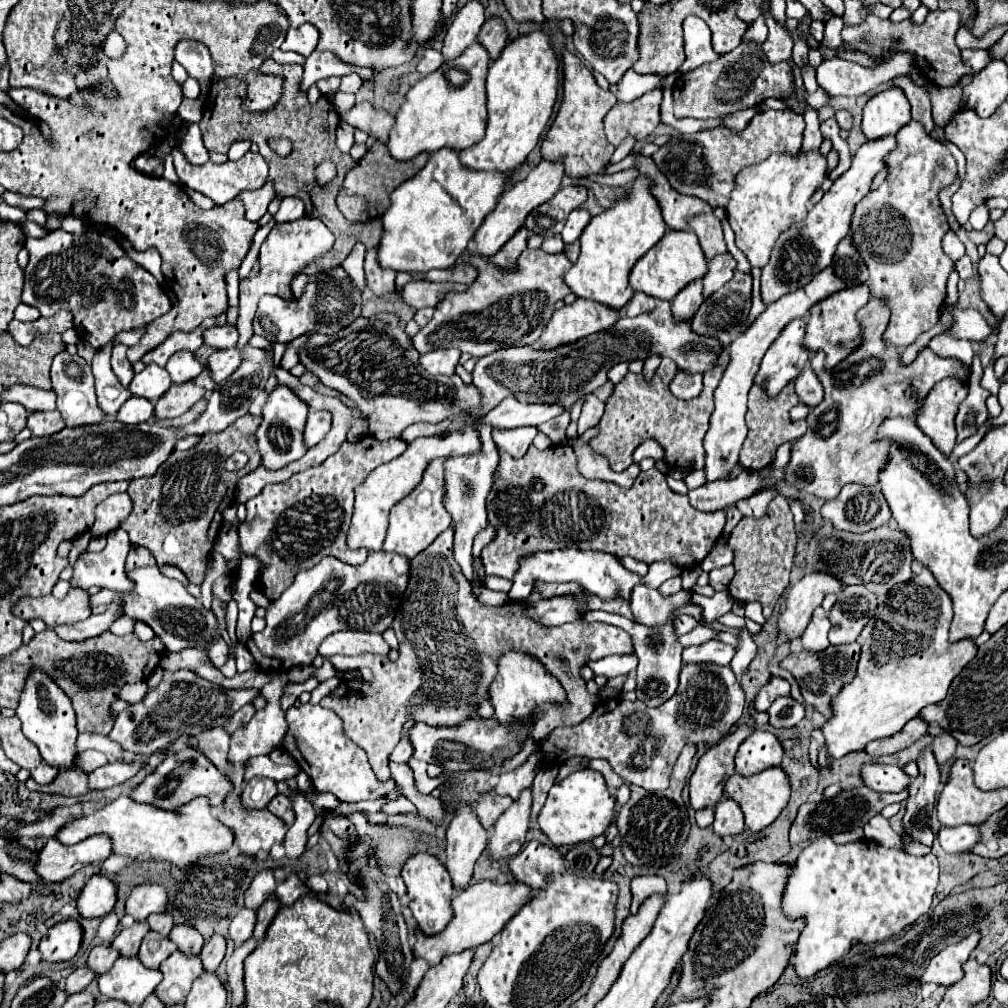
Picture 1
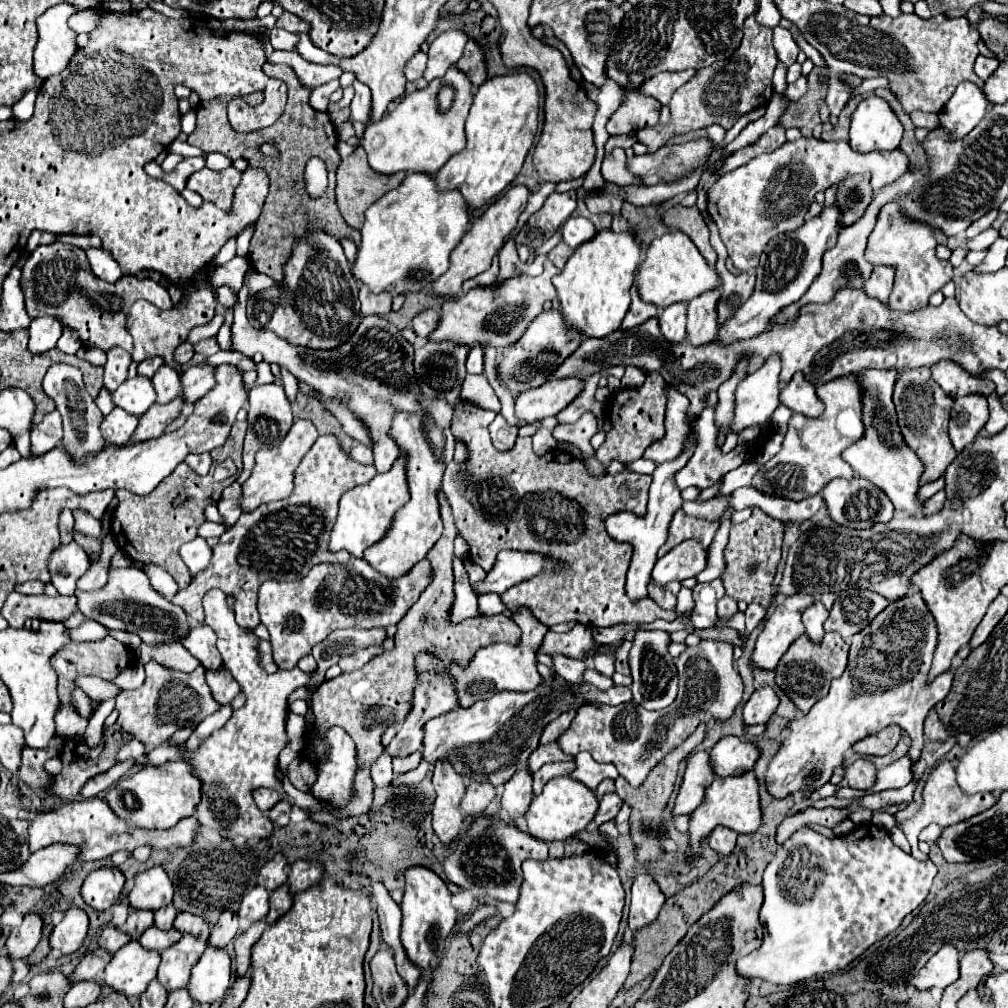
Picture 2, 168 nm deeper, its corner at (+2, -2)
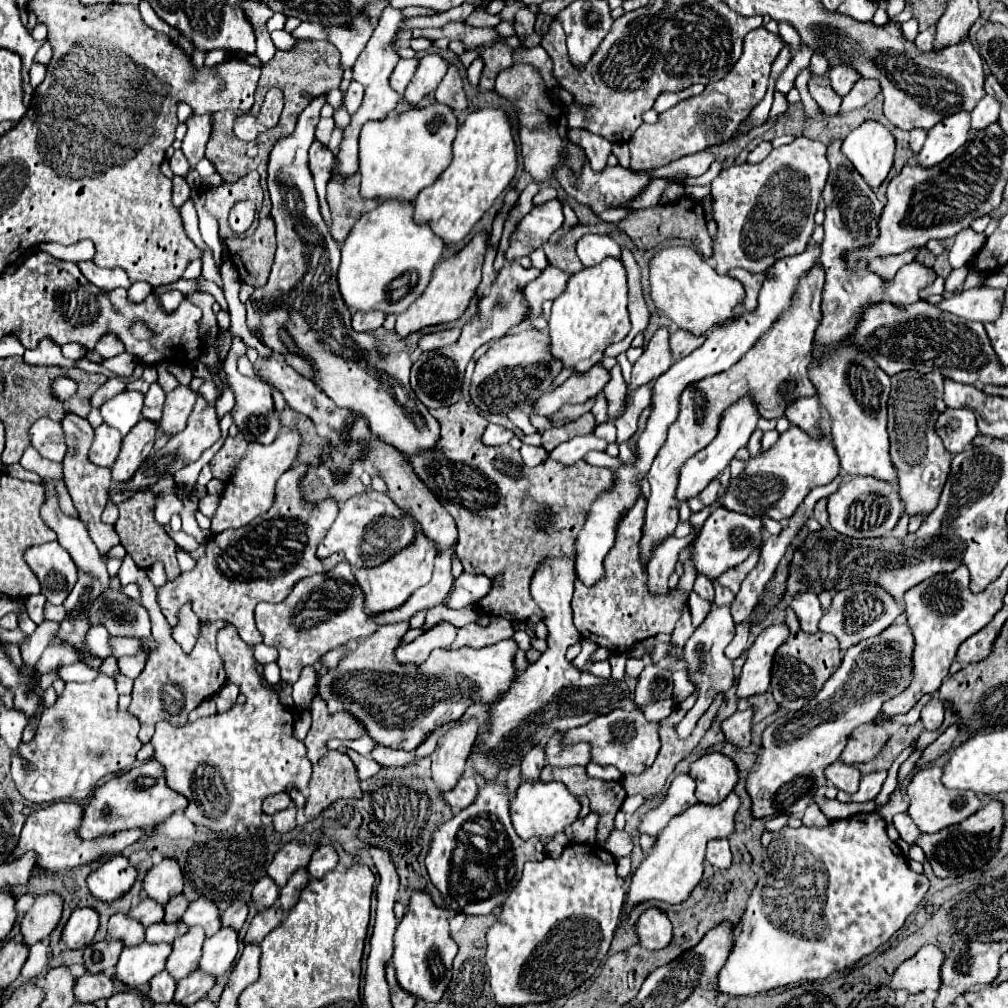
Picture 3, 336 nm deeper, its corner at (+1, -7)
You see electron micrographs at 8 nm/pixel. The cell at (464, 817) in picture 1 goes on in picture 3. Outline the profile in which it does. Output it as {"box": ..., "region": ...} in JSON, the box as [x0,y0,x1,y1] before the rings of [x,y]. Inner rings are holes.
{"box":[432,719,478,793],"region":[[[470,719],[452,727],[432,753],[432,781],[438,783],[440,793],[452,791],[464,773],[468,751],[476,741],[478,721]]]}

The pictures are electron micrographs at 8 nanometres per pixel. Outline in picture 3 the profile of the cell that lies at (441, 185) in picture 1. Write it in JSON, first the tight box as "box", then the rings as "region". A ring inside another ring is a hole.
{"box":[338,199,446,313],"region":[[[386,199],[374,211],[360,217],[352,227],[348,239],[342,247],[342,263],[338,269],[340,293],[348,307],[356,311],[384,311],[384,313],[402,313],[406,311],[428,287],[436,263],[442,259],[446,243],[428,227],[428,223],[414,221],[414,203],[400,199]]]}

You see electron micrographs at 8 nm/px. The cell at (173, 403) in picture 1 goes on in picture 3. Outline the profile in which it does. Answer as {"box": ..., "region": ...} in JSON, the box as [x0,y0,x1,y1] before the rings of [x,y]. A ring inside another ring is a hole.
{"box":[112,419,160,483],"region":[[[142,419],[126,437],[122,443],[122,451],[112,465],[112,479],[116,483],[128,481],[134,471],[140,467],[140,463],[152,453],[154,441],[160,433],[160,427],[156,421]]]}

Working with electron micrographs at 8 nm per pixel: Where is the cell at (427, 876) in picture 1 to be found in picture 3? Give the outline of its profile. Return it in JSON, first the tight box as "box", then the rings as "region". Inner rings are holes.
{"box":[392,891,456,1001],"region":[[[414,891],[408,903],[408,911],[396,927],[392,963],[396,977],[408,993],[424,1001],[440,1001],[452,979],[452,959],[456,957],[456,943],[450,937],[448,911],[438,907],[428,891]]]}

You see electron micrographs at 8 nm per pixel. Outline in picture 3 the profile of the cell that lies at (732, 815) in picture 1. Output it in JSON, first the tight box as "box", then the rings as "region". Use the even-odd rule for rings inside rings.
{"box":[706,839,732,869],"region":[[[712,839],[706,849],[706,861],[710,861],[716,869],[728,869],[732,863],[728,839]]]}

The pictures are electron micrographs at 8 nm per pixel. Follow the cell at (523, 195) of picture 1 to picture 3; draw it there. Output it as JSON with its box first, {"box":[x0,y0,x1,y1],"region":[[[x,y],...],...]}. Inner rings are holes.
{"box":[396,231,488,337],"region":[[[478,231],[470,243],[464,245],[464,249],[456,251],[454,255],[446,257],[444,261],[440,261],[436,265],[436,271],[432,275],[430,285],[426,287],[426,291],[404,311],[398,315],[396,319],[396,333],[400,337],[412,333],[412,331],[420,331],[428,325],[440,325],[440,323],[450,323],[458,317],[462,317],[462,313],[466,311],[470,299],[476,293],[476,287],[482,279],[482,263],[484,257],[488,253],[488,233],[486,231]]]}

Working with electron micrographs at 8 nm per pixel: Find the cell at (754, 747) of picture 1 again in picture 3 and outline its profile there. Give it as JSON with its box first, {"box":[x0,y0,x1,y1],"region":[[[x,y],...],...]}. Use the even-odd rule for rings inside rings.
{"box":[690,751,738,803],"region":[[[718,751],[706,753],[690,765],[690,773],[696,779],[696,797],[700,803],[720,803],[738,783],[736,763]]]}

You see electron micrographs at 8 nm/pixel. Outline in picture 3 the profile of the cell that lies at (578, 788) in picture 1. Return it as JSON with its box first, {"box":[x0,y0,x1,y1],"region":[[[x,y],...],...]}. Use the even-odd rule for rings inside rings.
{"box":[510,781,580,839],"region":[[[534,781],[534,783],[522,783],[518,787],[516,797],[510,803],[510,811],[512,811],[512,825],[522,839],[530,839],[530,837],[552,839],[556,833],[562,833],[566,827],[570,827],[578,819],[580,801],[568,791],[564,783]]]}

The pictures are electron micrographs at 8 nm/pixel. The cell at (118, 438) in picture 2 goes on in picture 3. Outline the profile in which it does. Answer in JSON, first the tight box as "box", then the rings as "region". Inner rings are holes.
{"box":[88,423,122,467],"region":[[[102,423],[96,429],[96,437],[94,437],[94,443],[92,443],[90,453],[88,453],[90,461],[100,465],[100,467],[112,467],[112,463],[120,455],[120,447],[122,447],[120,431]]]}

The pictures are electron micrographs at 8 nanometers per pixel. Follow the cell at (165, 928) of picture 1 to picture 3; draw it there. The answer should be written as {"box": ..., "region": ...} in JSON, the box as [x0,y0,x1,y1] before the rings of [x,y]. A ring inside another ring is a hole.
{"box":[164,895,188,923],"region":[[[178,895],[178,897],[170,899],[164,909],[166,909],[164,921],[166,921],[166,923],[174,923],[174,921],[180,921],[180,917],[184,915],[184,911],[188,909],[188,901],[186,901],[184,895]]]}

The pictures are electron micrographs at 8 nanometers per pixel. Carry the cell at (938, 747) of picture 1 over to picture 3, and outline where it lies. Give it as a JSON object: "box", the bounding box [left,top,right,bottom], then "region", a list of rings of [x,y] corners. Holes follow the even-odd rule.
{"box":[922,699,944,731],"region":[[[932,699],[924,709],[922,709],[922,723],[926,731],[936,731],[944,723],[944,705],[936,699]]]}

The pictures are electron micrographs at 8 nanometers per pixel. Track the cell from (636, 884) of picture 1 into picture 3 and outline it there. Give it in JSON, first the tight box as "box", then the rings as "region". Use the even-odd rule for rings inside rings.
{"box":[636,907,672,949],"region":[[[656,907],[646,909],[636,921],[636,933],[644,949],[664,949],[672,939],[672,923]]]}

